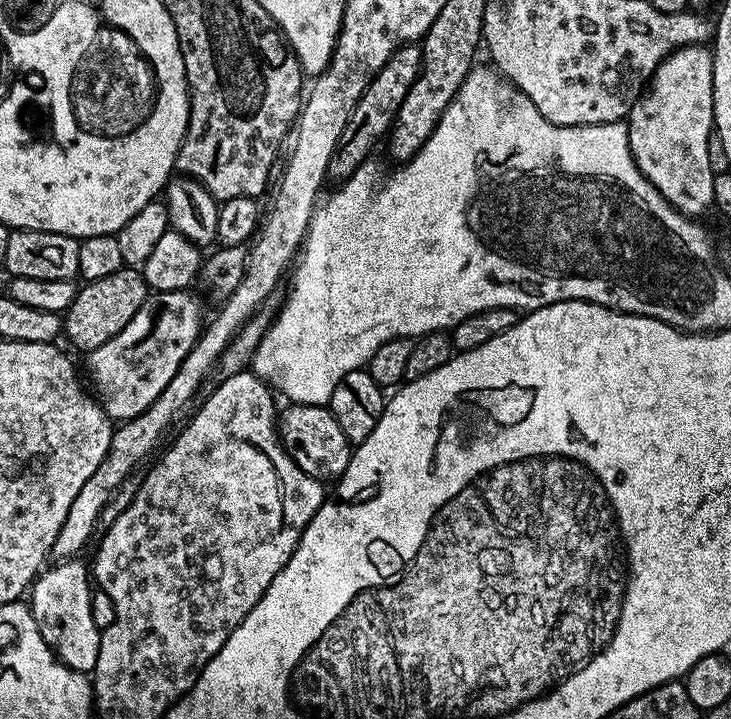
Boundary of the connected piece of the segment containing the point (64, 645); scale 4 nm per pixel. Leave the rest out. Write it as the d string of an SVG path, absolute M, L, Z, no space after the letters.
M66 559L55 563L52 568L50 566L45 569L33 581L30 589L30 607L39 633L51 646L57 659L71 669L88 674L95 671L98 662L102 630L94 624L94 616L90 611L93 593L90 574L87 565L83 565L80 560Z

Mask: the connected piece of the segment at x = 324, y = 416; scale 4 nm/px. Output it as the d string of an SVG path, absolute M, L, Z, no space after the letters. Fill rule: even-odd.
M293 404L281 411L278 416L280 442L288 452L288 460L299 466L306 474L321 482L339 481L344 475L354 451L346 434L342 434L342 426L334 418L334 414L322 404Z

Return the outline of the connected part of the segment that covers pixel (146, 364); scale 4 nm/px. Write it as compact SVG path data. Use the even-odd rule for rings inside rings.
M191 291L183 292L158 292L149 295L148 300L126 322L126 326L110 342L98 346L87 357L88 368L92 371L92 380L96 383L94 389L99 403L104 412L116 422L123 422L133 419L136 415L142 414L166 390L170 378L178 370L178 366L186 358L186 354L194 346L194 342L199 338L202 331L202 319L200 320L200 300L196 296L191 296Z

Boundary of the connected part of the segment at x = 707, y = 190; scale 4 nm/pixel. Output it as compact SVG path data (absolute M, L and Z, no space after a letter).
M692 44L688 48L679 48L678 51L672 52L665 60L660 63L658 70L652 75L651 80L646 85L646 90L641 92L636 100L636 105L628 111L626 123L628 126L628 145L632 151L632 157L636 163L636 169L644 175L648 181L656 187L658 194L676 211L689 218L700 218L707 208L713 207L712 199L714 198L714 173L710 170L710 153L706 151L710 134L714 131L712 119L714 118L714 66L712 65L712 52L707 47L699 44Z

